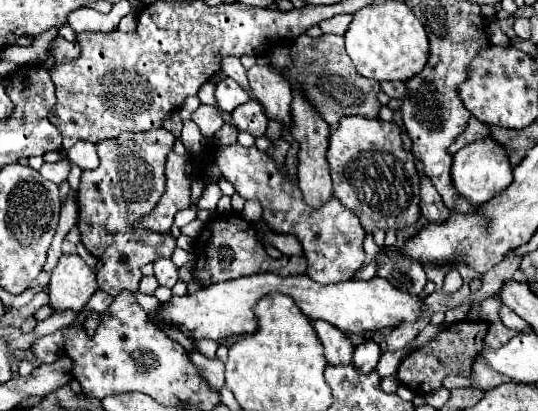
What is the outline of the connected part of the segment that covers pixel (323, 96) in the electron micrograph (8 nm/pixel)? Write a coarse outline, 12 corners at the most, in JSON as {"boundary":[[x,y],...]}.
{"boundary":[[343,36],[291,42],[283,78],[329,128],[375,118],[377,80],[363,78]]}

